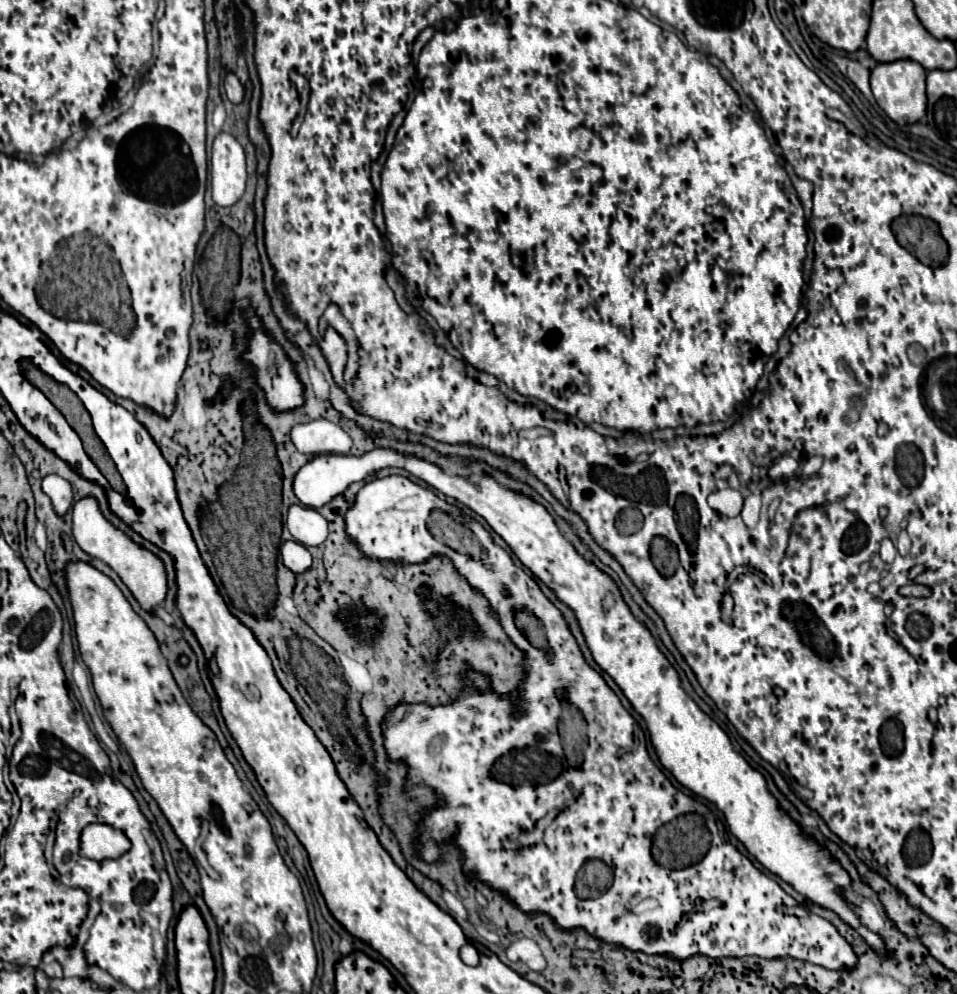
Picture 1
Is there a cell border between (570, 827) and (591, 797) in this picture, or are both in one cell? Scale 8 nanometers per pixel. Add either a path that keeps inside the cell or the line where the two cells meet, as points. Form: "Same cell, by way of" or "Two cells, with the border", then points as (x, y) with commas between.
Same cell, by way of (585, 815)

